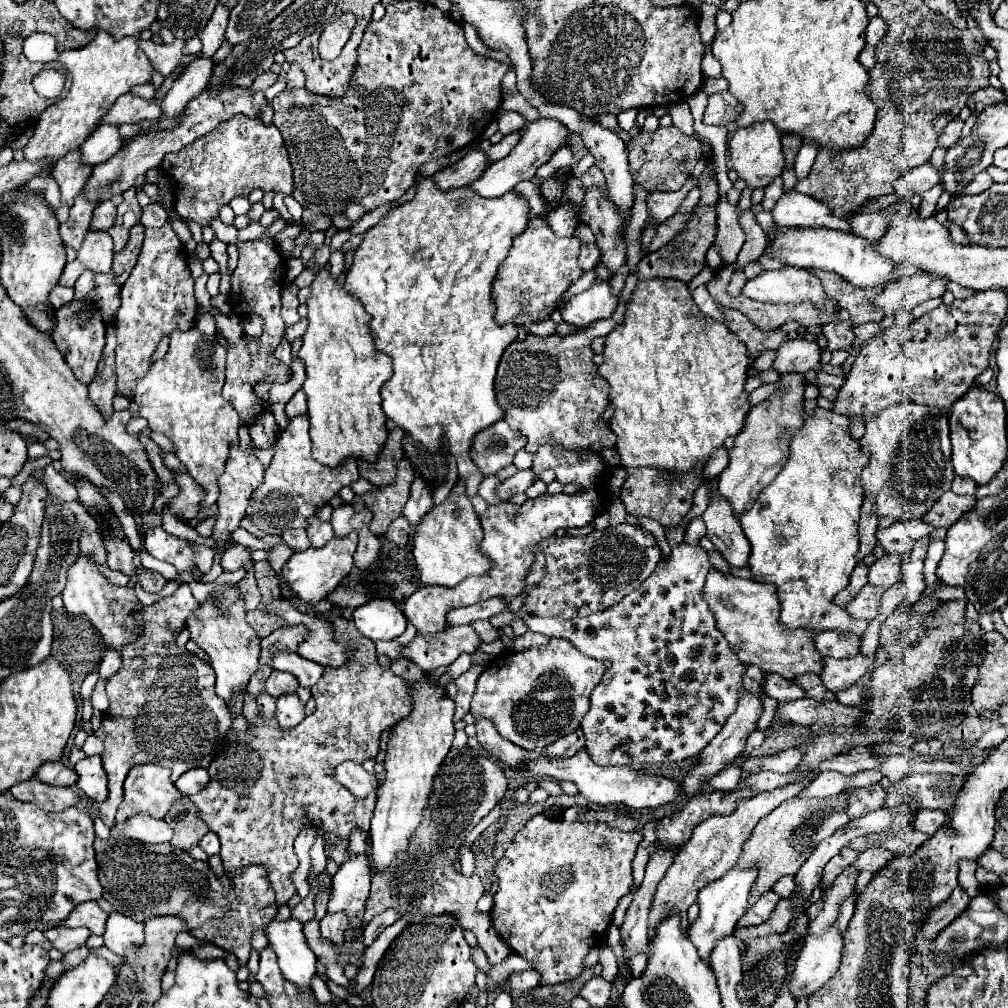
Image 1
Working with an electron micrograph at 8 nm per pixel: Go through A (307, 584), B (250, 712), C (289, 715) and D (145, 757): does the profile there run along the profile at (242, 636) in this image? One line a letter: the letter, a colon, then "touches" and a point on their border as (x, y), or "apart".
A: apart
B: touches (243, 703)
C: apart
D: touches (215, 685)

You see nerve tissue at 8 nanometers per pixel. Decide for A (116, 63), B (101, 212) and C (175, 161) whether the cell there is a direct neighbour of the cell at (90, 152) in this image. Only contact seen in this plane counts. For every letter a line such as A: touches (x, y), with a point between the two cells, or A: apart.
A: touches (90, 135)
B: apart
C: apart

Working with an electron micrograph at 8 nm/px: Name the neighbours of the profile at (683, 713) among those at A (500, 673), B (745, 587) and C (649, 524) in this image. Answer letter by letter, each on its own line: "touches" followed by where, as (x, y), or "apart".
A: touches (577, 647)
B: touches (715, 622)
C: touches (668, 554)

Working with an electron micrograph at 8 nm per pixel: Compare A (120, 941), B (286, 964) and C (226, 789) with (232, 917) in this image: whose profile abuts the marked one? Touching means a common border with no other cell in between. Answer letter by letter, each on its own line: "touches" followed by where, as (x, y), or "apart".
A: touches (128, 915)
B: touches (268, 924)
C: touches (266, 875)

